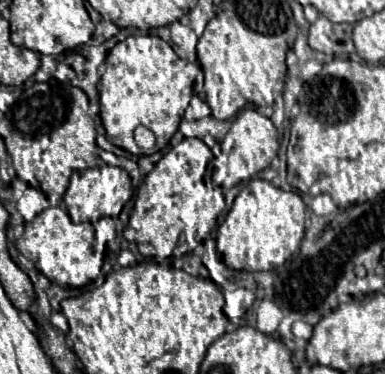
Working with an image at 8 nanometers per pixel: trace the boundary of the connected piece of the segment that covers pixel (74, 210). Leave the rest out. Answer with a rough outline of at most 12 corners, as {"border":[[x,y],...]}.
{"border":[[118,166],[70,176],[64,204],[74,222],[118,216],[132,182]]}

